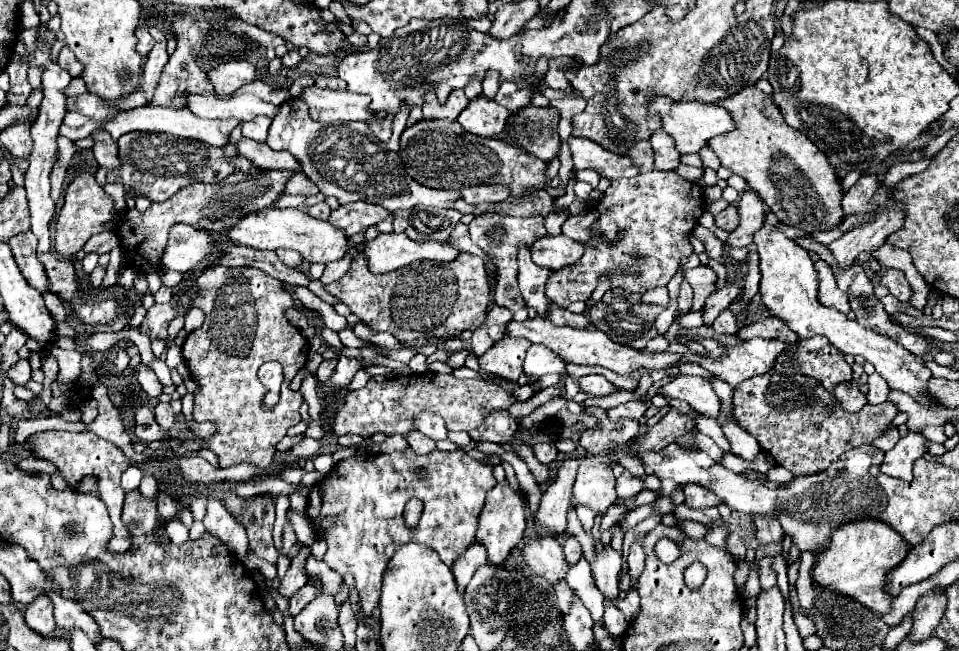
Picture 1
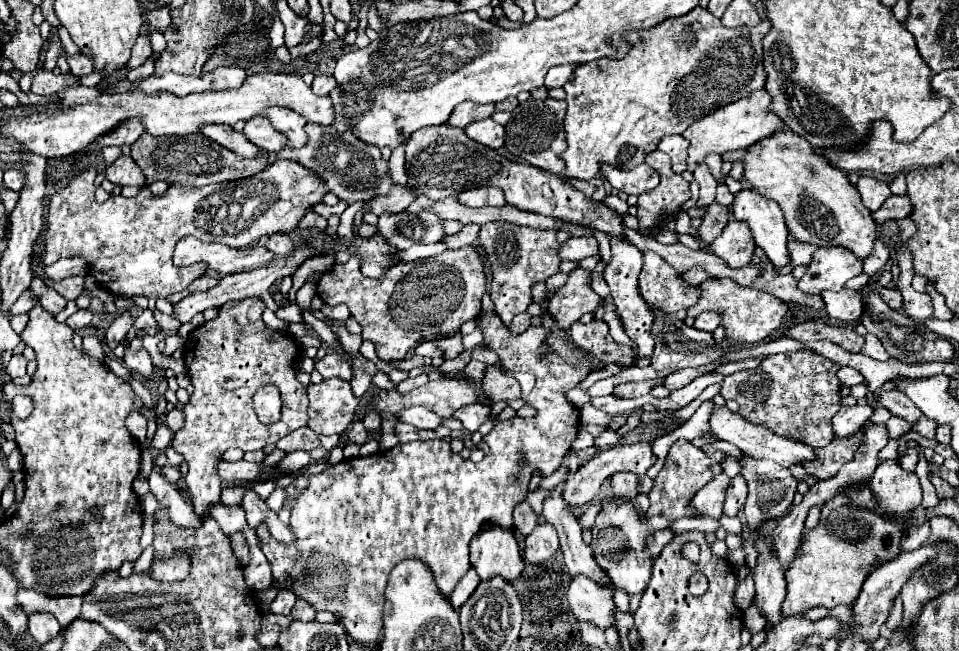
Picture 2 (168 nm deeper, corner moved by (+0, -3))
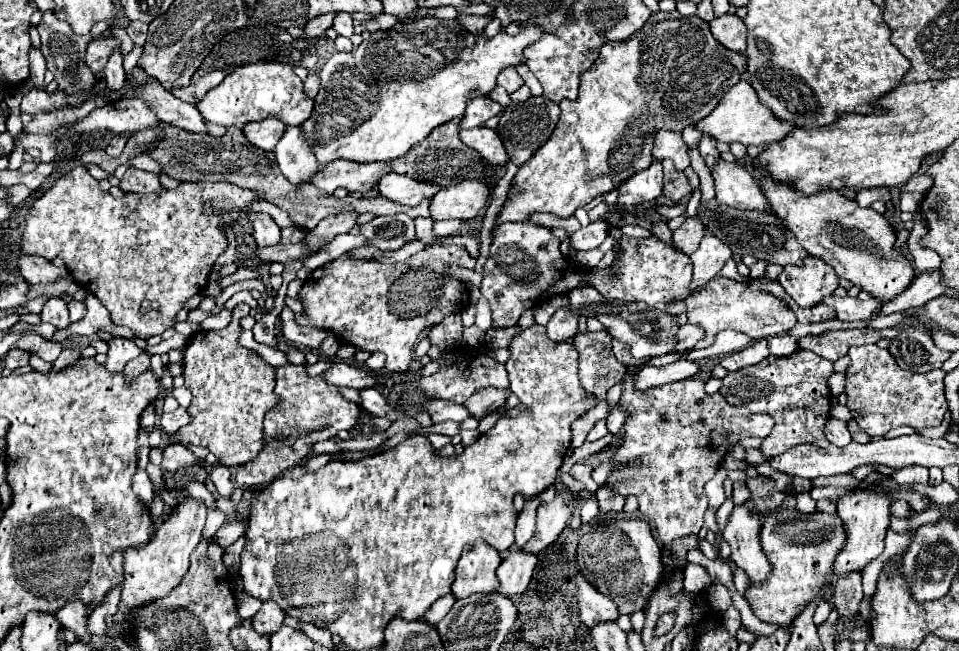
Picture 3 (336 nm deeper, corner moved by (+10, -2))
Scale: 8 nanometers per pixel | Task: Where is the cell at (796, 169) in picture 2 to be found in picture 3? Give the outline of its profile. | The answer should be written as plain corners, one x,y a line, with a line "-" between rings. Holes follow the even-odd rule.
762,178
762,190
772,206
772,212
794,232
798,242
810,256
826,260
834,266
840,278
862,286
872,298
890,302
902,294
914,280
914,268
902,250
896,250
896,232
888,220
872,208
860,208
836,190
824,190
814,196
804,196
784,184

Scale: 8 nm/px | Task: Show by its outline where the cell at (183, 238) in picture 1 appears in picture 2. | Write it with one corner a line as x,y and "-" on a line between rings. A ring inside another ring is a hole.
184,237
176,243
174,249
174,265
188,267
194,263
206,263
208,269
230,275
240,271
250,271
260,265
268,265
274,255
266,247
246,247
246,249
232,249
220,243
204,243
196,237

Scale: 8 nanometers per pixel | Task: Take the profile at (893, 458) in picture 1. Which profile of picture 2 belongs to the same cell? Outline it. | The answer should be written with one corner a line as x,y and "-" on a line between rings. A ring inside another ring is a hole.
888,459
880,463
870,479
872,493
880,509
888,515
908,515
912,507
922,503
922,487
916,473
900,467
898,461

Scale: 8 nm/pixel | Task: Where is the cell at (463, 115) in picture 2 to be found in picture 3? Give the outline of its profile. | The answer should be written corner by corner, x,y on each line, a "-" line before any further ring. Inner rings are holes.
474,98
468,102
468,108
462,116
462,122
460,122
460,128
476,128
476,126
482,126
488,118
492,116
498,116
502,114
504,106
500,106
498,102
494,102
492,98

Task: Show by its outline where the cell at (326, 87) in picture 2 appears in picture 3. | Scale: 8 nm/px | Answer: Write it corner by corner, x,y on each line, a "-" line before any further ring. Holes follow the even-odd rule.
308,74
308,78
304,80
304,94
306,94
308,98
316,98
318,88
320,88
320,78
318,78
318,74

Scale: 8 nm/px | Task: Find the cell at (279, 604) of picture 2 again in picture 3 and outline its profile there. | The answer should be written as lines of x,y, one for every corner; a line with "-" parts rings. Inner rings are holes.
264,602
262,608
252,616
252,628
258,634
274,634
274,630
278,630
284,622
282,610
276,606
276,602

